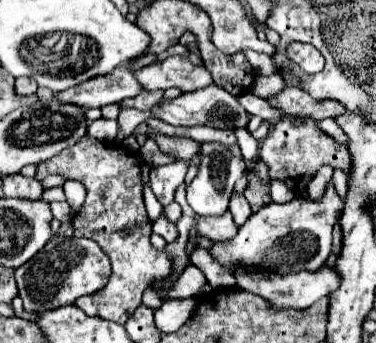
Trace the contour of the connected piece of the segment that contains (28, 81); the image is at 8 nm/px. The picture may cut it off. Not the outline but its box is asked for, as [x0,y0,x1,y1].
[16,77,36,95]

